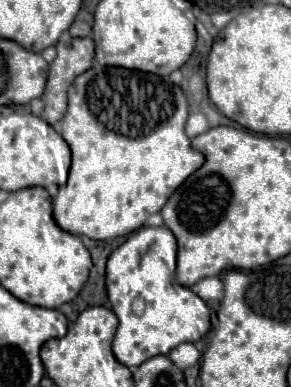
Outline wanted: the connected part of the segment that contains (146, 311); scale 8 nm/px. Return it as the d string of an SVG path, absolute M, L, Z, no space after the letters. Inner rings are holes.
M144 226L118 246L106 264L106 290L110 309L120 320L112 352L128 368L144 360L170 354L182 342L198 342L211 328L210 309L190 288L176 282L176 238L166 228Z

